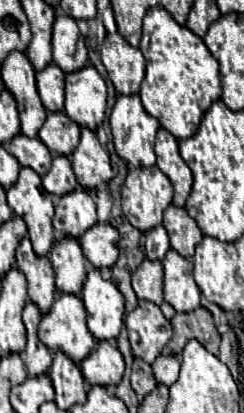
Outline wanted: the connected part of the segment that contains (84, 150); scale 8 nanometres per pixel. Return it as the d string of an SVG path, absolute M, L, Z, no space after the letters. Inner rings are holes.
M81 127L81 141L71 155L71 163L79 183L83 187L93 187L93 191L115 177L107 149L89 127Z

